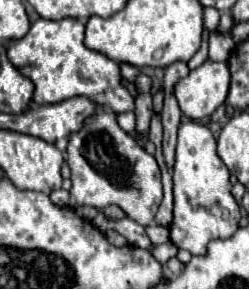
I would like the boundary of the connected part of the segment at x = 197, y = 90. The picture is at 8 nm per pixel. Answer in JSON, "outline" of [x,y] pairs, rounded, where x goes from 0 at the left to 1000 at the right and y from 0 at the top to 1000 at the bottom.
{"outline":[[[827,208],[811,228],[771,242],[747,270],[731,270],[707,291],[699,332],[723,360],[723,381],[755,408],[811,415],[900,360],[916,311],[924,311],[916,215]]]}

